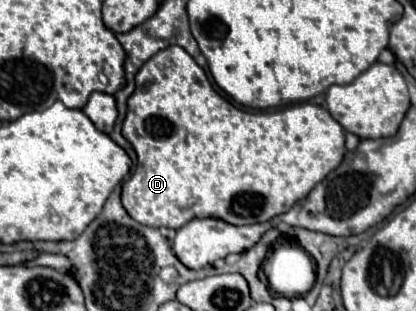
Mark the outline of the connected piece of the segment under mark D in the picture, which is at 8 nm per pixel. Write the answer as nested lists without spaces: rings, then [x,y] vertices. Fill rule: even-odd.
[[[169,46],[161,52],[157,52],[153,58],[149,58],[141,70],[135,76],[135,92],[129,96],[127,100],[127,116],[123,120],[121,132],[125,136],[125,140],[129,140],[129,144],[133,146],[135,154],[137,154],[137,168],[133,172],[133,176],[123,184],[123,192],[121,192],[121,202],[123,208],[127,210],[127,214],[145,224],[145,226],[153,226],[153,228],[181,228],[185,226],[189,220],[193,218],[219,218],[227,224],[235,224],[235,226],[245,226],[245,224],[257,224],[257,222],[265,222],[277,214],[283,214],[285,210],[289,210],[295,202],[299,202],[301,198],[305,198],[313,186],[317,186],[317,182],[321,182],[331,170],[335,170],[345,154],[345,134],[343,128],[337,120],[331,118],[331,114],[315,104],[293,104],[281,110],[271,110],[271,112],[245,112],[239,110],[237,106],[233,106],[231,102],[227,102],[223,96],[219,96],[205,70],[201,66],[195,64],[195,60],[181,48],[181,46]]]

